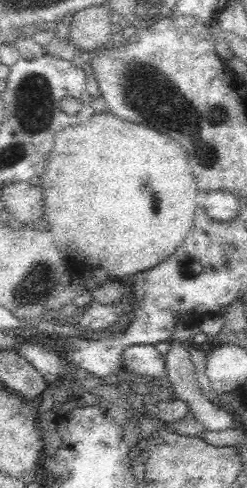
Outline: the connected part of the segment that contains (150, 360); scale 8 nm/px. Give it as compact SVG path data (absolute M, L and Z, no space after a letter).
M132 345L122 353L123 365L138 376L152 376L156 380L166 375L164 357L154 345Z

